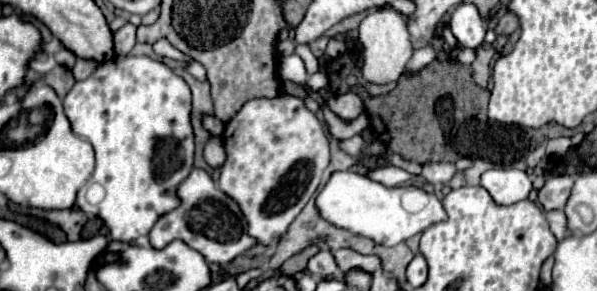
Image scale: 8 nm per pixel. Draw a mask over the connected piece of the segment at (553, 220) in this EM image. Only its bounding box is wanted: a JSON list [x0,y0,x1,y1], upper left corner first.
[545,211,569,241]

